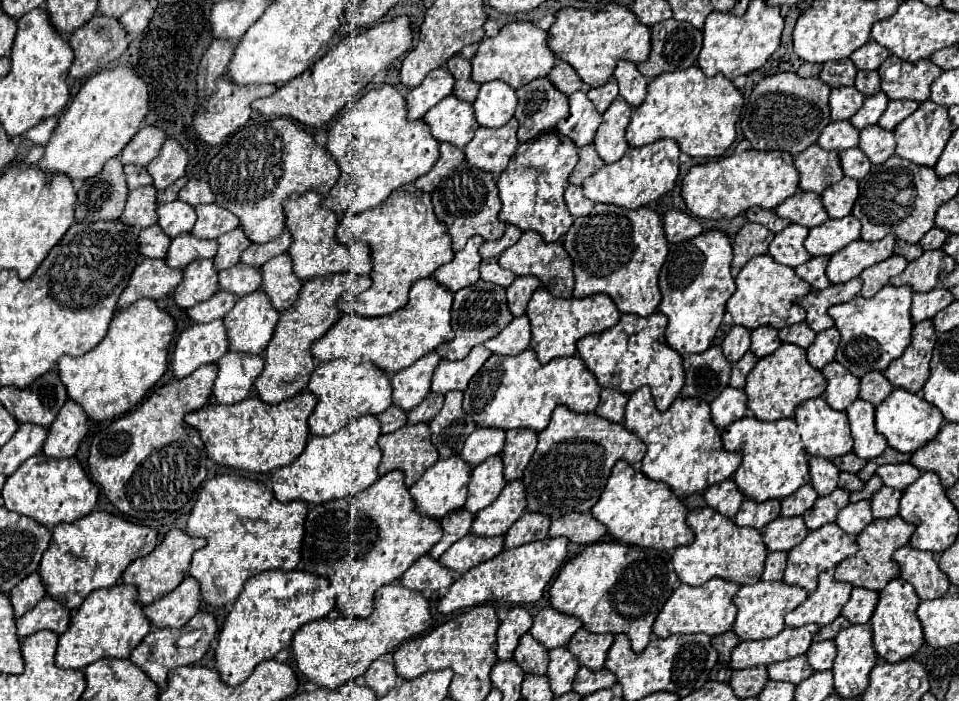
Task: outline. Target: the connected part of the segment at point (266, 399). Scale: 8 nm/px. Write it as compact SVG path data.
M341 273L341 275L325 275L325 277L317 277L311 279L309 283L303 283L297 301L293 303L293 307L289 307L287 311L283 311L279 315L273 339L269 341L263 359L265 359L265 367L261 371L261 375L255 379L255 393L259 399L263 399L263 403L275 405L281 403L297 393L301 393L307 383L309 377L315 369L315 361L309 353L311 343L315 339L319 339L321 335L325 335L329 331L329 327L335 323L335 319L339 317L339 307L337 301L345 295L359 295L363 291L367 291L371 287L371 279L369 277L359 277L353 273Z

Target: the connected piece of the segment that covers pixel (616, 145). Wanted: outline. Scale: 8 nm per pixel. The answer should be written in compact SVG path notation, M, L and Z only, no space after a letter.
M617 97L605 111L603 123L599 125L593 139L593 145L605 163L619 161L629 149L625 141L625 129L631 121L631 111L633 107L629 107L629 103L625 103L621 97Z

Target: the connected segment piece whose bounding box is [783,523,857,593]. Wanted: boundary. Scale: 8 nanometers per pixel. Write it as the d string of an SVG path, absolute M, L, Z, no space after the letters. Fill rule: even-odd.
M835 523L823 525L817 531L809 531L807 537L787 553L787 569L783 573L783 581L789 585L803 587L807 593L813 593L817 587L817 575L835 569L845 557L853 555L855 551L857 551L857 543L853 537L841 531Z

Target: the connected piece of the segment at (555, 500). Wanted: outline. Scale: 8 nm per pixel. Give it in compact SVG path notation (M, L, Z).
M563 405L557 407L551 415L551 423L547 425L547 429L539 433L537 451L535 451L533 459L529 461L529 467L525 469L523 483L525 483L527 511L543 513L551 519L559 519L569 513L591 511L591 507L597 503L597 499L609 479L613 465L621 459L627 461L629 465L637 465L637 463L641 463L645 449L647 449L645 443L635 433L627 431L625 425L621 425L621 423L605 421L605 419L597 417L595 413L573 413L573 411L565 409Z

